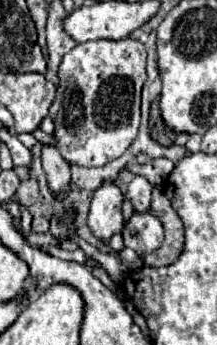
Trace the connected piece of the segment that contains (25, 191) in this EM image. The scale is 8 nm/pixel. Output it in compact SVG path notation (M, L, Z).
M29 178L25 182L21 182L19 190L17 190L17 200L25 206L31 206L39 196L39 186L37 186L37 180L35 178Z

